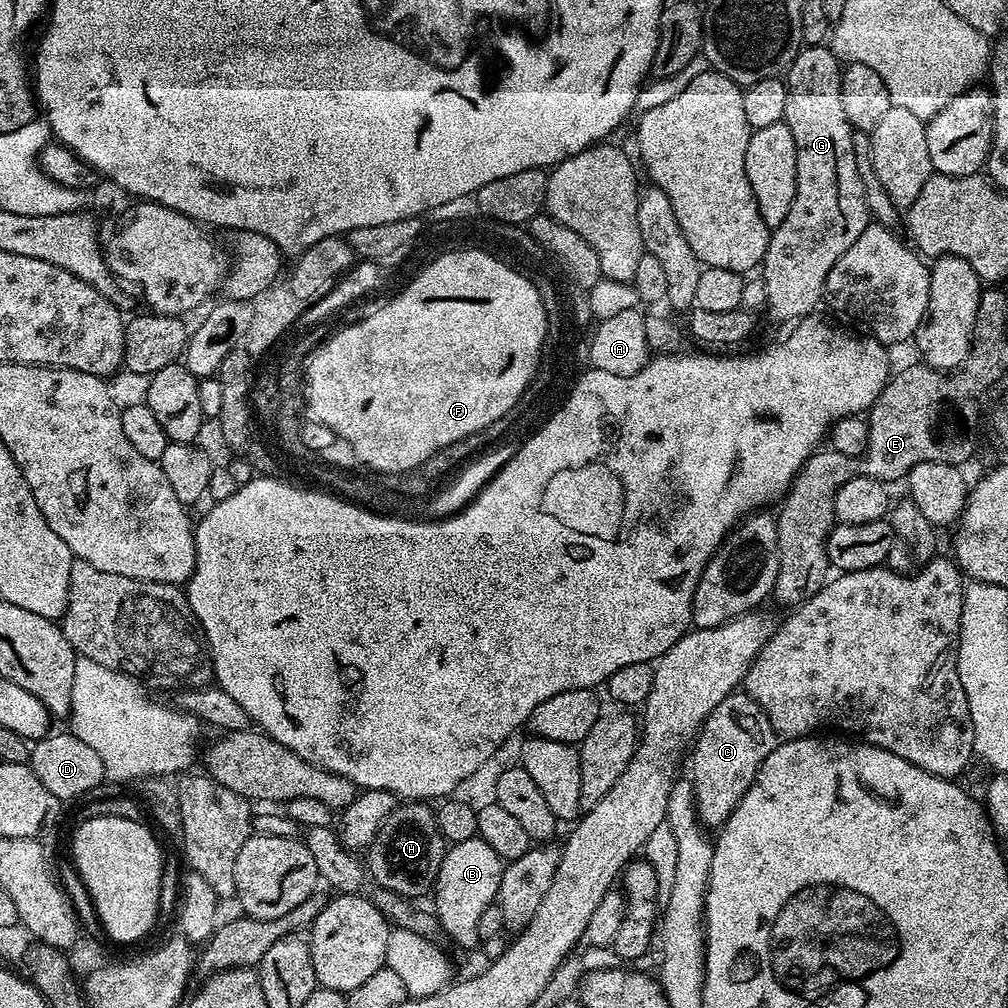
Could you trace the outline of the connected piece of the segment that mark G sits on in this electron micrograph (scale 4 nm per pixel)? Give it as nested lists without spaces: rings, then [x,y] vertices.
[[[804,46],[792,57],[786,68],[786,114],[783,123],[790,126],[794,134],[794,146],[798,154],[798,178],[794,190],[794,203],[786,213],[786,218],[777,228],[771,229],[768,249],[762,265],[762,279],[766,286],[766,313],[776,324],[787,320],[799,321],[807,317],[824,300],[824,287],[834,262],[858,242],[858,234],[866,230],[870,223],[868,207],[864,201],[862,182],[858,178],[858,162],[854,158],[852,123],[846,118],[846,109],[842,107],[841,61],[828,46]]]

